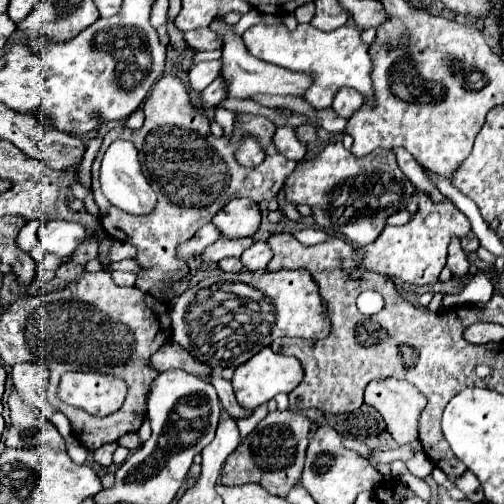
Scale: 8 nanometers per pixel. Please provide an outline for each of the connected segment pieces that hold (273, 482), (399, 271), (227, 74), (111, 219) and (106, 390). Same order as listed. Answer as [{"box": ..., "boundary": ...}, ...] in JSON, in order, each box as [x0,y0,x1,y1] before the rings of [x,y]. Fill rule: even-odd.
[{"box":[220,410,312,496],"boundary":[[[292,410],[270,412],[256,426],[256,430],[228,456],[222,468],[222,478],[220,478],[222,484],[240,486],[240,484],[256,482],[274,496],[286,496],[288,490],[300,480],[310,428],[312,422],[300,412],[292,412]]]},{"box":[358,192,470,286],"boundary":[[[416,192],[416,196],[418,196],[420,208],[408,224],[386,226],[376,242],[358,248],[358,252],[364,254],[364,266],[368,266],[370,270],[376,270],[390,278],[398,278],[402,282],[426,286],[426,284],[438,282],[440,270],[446,264],[446,252],[448,252],[450,238],[452,236],[462,238],[464,234],[468,234],[470,222],[452,202],[434,204],[430,196],[424,192]]]},{"box":[210,18,312,98],"boundary":[[[220,18],[210,26],[212,30],[220,32],[222,38],[224,38],[224,48],[222,48],[222,60],[224,60],[224,66],[222,66],[222,76],[224,76],[224,82],[228,86],[228,96],[232,98],[250,98],[254,94],[280,94],[280,96],[302,96],[310,86],[312,86],[312,74],[306,74],[306,72],[292,72],[288,68],[280,68],[280,66],[274,66],[274,64],[266,64],[258,58],[254,58],[252,54],[246,52],[244,44],[242,44],[242,38],[240,36],[234,36],[232,34],[232,26],[224,24]]]},{"box":[92,76,296,296],"boundary":[[[162,76],[150,96],[146,98],[144,102],[144,114],[146,114],[146,120],[144,120],[144,126],[140,130],[130,130],[130,128],[112,128],[108,130],[108,134],[104,136],[104,144],[92,164],[92,194],[96,198],[96,204],[100,208],[100,222],[106,230],[106,234],[114,240],[120,240],[120,242],[128,242],[136,248],[136,262],[140,264],[142,268],[142,274],[136,278],[136,288],[140,288],[142,292],[146,294],[152,294],[156,296],[164,284],[172,282],[172,280],[178,280],[178,278],[184,278],[190,268],[188,264],[178,256],[178,246],[188,242],[204,224],[208,224],[216,212],[220,212],[232,198],[250,198],[254,202],[262,202],[262,200],[270,200],[270,198],[276,198],[278,192],[282,190],[284,186],[284,178],[296,168],[296,162],[294,160],[288,160],[284,158],[278,148],[274,146],[274,132],[276,132],[276,126],[266,118],[266,116],[258,116],[258,114],[244,114],[240,116],[240,120],[234,122],[234,132],[230,136],[230,140],[226,136],[212,136],[210,132],[210,122],[208,122],[208,114],[204,108],[198,108],[194,106],[194,102],[190,100],[190,92],[186,88],[186,84],[178,78],[178,76]],[[246,134],[252,134],[260,140],[260,144],[268,150],[266,154],[266,160],[256,166],[256,168],[244,168],[240,166],[236,160],[234,160],[234,150],[238,146],[238,140]],[[114,140],[130,140],[134,142],[134,146],[138,148],[138,156],[140,156],[140,162],[142,162],[142,168],[144,168],[144,176],[148,178],[150,186],[154,188],[154,192],[158,194],[158,204],[156,208],[148,214],[148,216],[130,216],[128,212],[122,212],[120,208],[112,206],[106,196],[102,194],[100,190],[100,184],[98,184],[98,170],[100,170],[100,162],[102,162],[102,156],[108,148],[108,144],[112,144]]]},{"box":[60,372,126,416],"boundary":[[[68,372],[60,380],[60,400],[78,406],[94,416],[108,416],[120,410],[126,398],[126,386],[120,378],[98,372]]]}]

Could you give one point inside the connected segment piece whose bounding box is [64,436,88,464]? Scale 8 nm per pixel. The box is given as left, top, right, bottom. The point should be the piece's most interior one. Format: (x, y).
(75, 451)

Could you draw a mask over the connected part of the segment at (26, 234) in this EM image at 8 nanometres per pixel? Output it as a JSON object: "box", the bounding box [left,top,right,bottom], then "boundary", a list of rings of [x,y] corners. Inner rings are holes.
{"box":[18,220,42,252],"boundary":[[[30,220],[26,222],[26,226],[20,230],[18,234],[18,246],[24,250],[24,252],[32,252],[38,244],[38,238],[36,238],[36,230],[38,226],[42,224],[42,220]]]}

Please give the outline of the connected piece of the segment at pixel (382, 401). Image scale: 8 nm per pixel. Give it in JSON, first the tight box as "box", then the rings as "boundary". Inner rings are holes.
{"box":[366,378,428,446],"boundary":[[[386,378],[384,382],[370,382],[366,388],[366,404],[376,408],[380,412],[380,416],[386,422],[388,432],[392,434],[392,438],[404,446],[410,444],[412,440],[418,438],[418,424],[420,424],[420,414],[426,408],[428,400],[424,394],[420,394],[420,390],[416,386],[412,386],[410,382],[404,380],[396,380],[396,378]]]}

